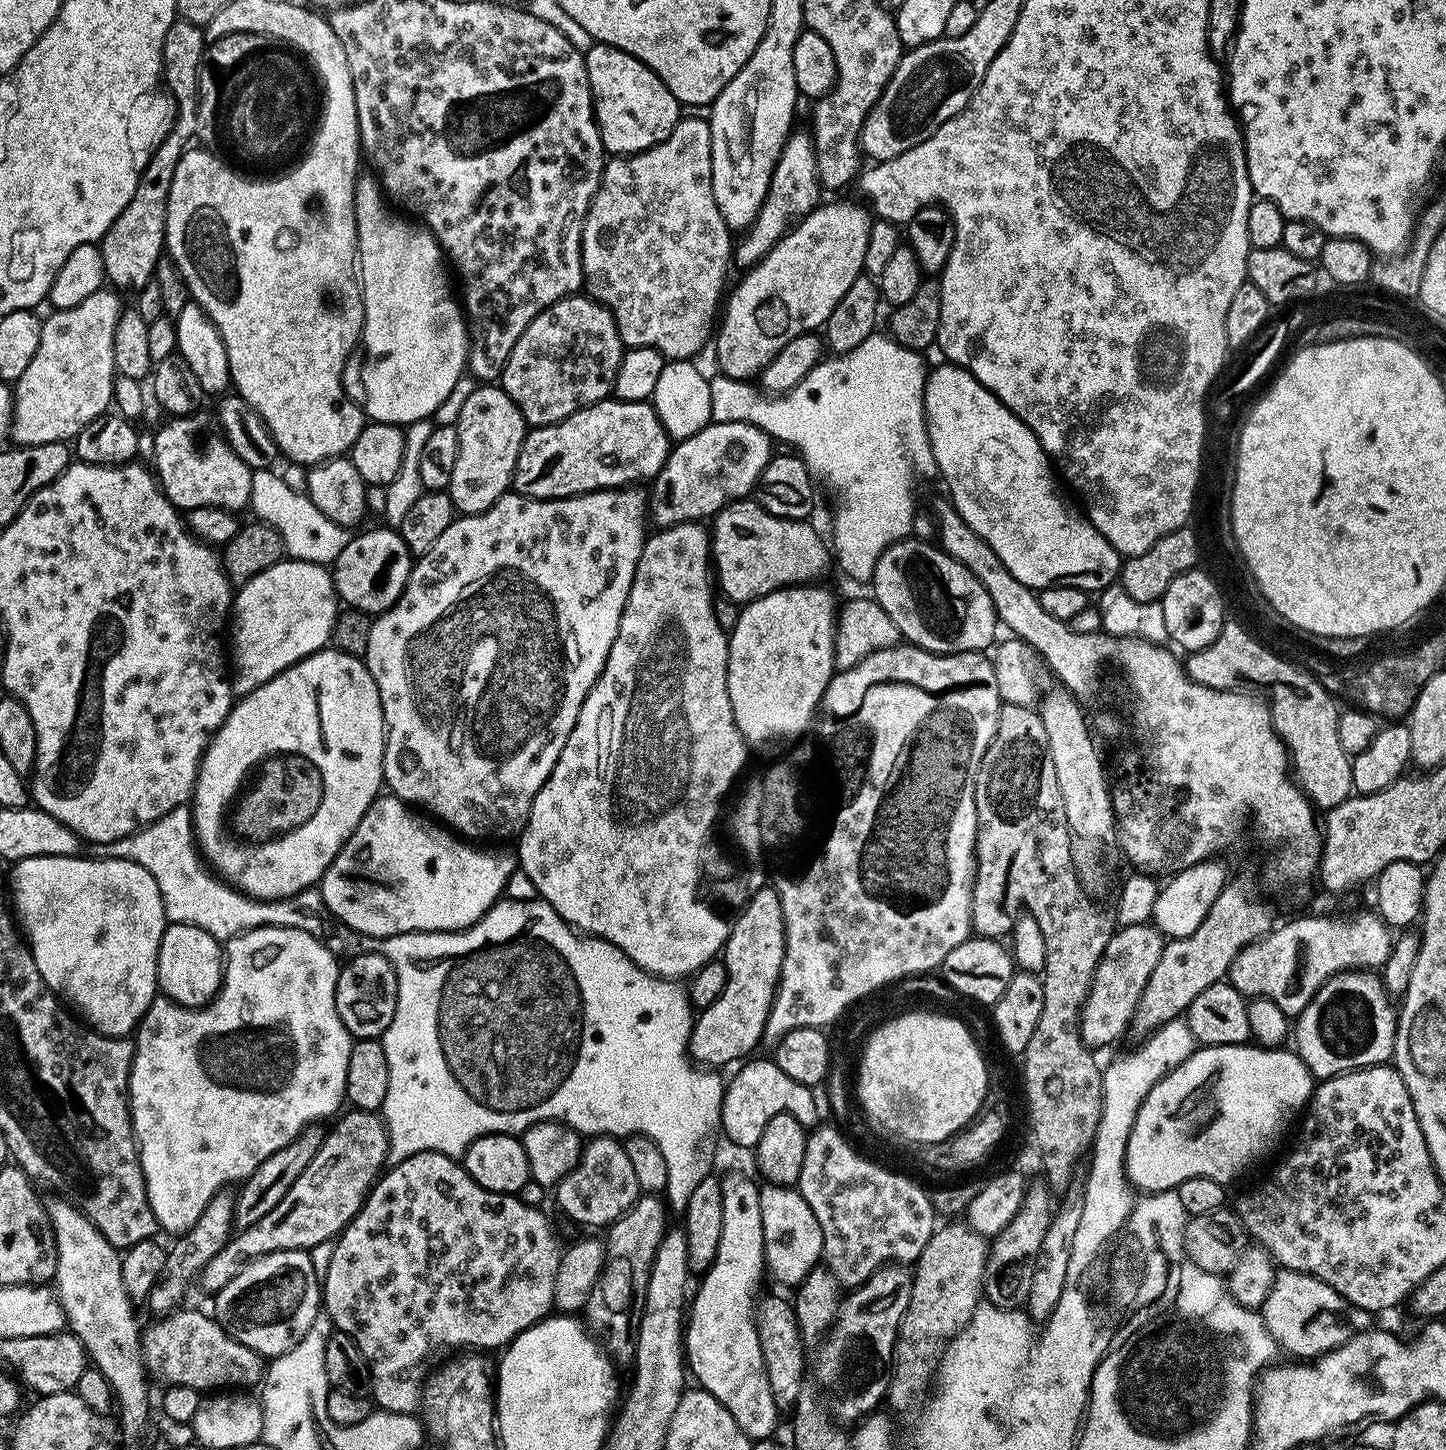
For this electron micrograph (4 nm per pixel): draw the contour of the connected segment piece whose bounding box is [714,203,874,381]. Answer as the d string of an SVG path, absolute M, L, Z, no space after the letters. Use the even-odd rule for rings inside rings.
M826 204L816 207L811 214L803 217L784 239L760 259L759 264L753 265L744 274L740 285L727 297L728 310L725 314L723 311L722 321L714 336L716 360L720 363L719 371L723 375L747 381L759 377L788 342L823 329L830 314L834 314L838 302L842 302L846 290L850 290L850 286L854 286L854 282L864 272L866 246L870 242L874 223L869 209L859 208L856 204Z

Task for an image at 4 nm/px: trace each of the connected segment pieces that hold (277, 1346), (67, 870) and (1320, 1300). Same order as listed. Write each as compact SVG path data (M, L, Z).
M282 1250L252 1260L240 1271L222 1291L215 1293L216 1312L214 1318L242 1346L250 1346L265 1358L286 1354L291 1348L305 1343L304 1335L312 1328L316 1315L322 1312L322 1276L316 1273L316 1264L307 1251Z
M83 855L35 856L34 858L15 861L13 868L16 869L12 872L13 901L11 900L11 903L14 905L14 912L18 917L19 927L26 937L26 943L32 950L32 957L38 966L38 974L42 974L46 986L52 989L53 992L62 994L62 996L64 992L65 997L63 996L63 999L89 1025L94 1026L96 1031L101 1032L104 1036L119 1036L124 1038L129 1034L135 1033L136 1025L140 1023L140 1020L146 1014L146 1010L158 995L156 959L158 958L158 946L162 942L162 934L166 927L162 894L158 894L158 882L154 882L154 878L150 878L150 870L142 870L142 866L138 866L129 860L93 860L85 858Z
M1280 1270L1276 1273L1276 1281L1266 1298L1262 1309L1264 1324L1275 1338L1277 1345L1288 1352L1293 1352L1296 1358L1319 1358L1325 1352L1333 1352L1341 1348L1357 1333L1373 1327L1373 1317L1366 1310L1355 1308L1349 1300L1344 1300L1338 1290L1334 1290L1326 1281L1317 1276L1307 1276L1305 1272L1290 1272Z

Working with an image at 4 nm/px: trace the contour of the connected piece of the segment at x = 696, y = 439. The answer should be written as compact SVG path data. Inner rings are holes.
M742 422L710 423L698 434L673 443L667 462L650 484L651 523L663 530L675 524L704 522L733 500L749 497L774 455L772 447L774 442L768 433Z

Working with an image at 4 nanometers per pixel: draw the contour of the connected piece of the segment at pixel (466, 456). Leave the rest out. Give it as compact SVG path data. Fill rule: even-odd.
M484 382L463 403L454 427L458 434L458 459L454 461L454 474L446 491L452 497L457 513L477 516L494 506L497 498L511 489L526 425L518 406L504 389L495 383Z

